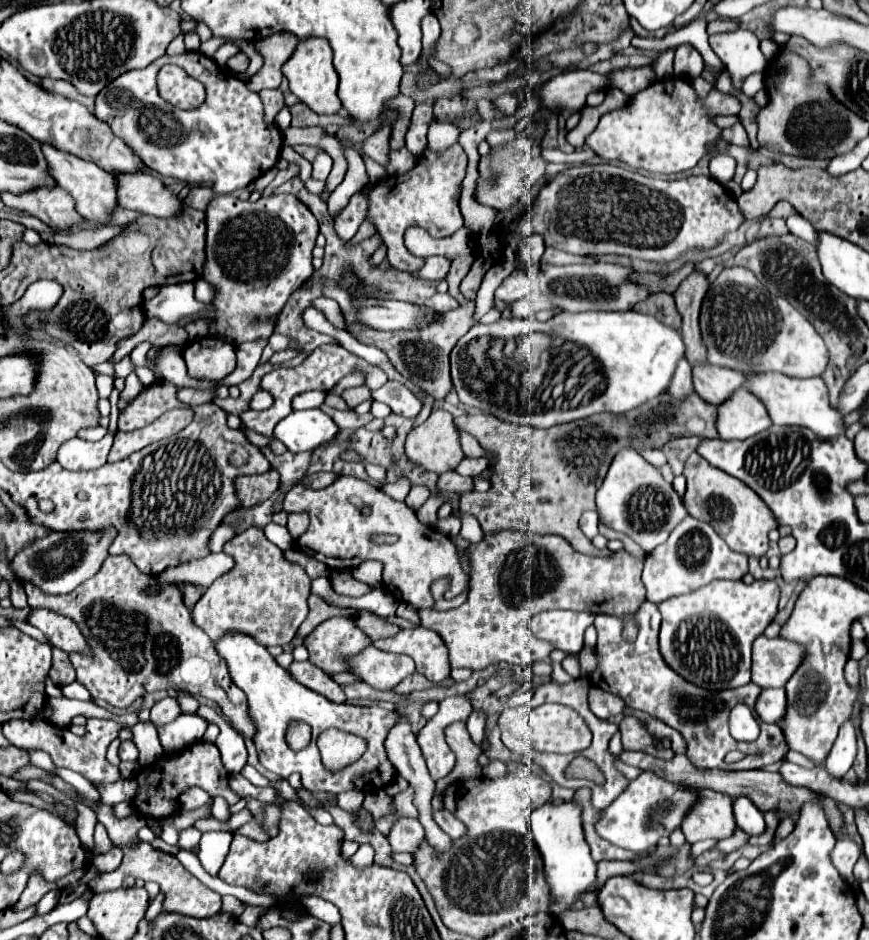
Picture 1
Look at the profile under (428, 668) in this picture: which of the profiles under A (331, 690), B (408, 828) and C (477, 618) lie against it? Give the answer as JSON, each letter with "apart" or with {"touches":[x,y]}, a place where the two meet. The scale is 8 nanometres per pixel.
{"A":"apart","B":"apart","C":{"touches":[443,642]}}

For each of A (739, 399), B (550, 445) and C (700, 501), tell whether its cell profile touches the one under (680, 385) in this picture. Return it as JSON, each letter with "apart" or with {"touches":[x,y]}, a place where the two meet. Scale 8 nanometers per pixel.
{"A":"apart","B":{"touches":[677,398]},"C":"apart"}

